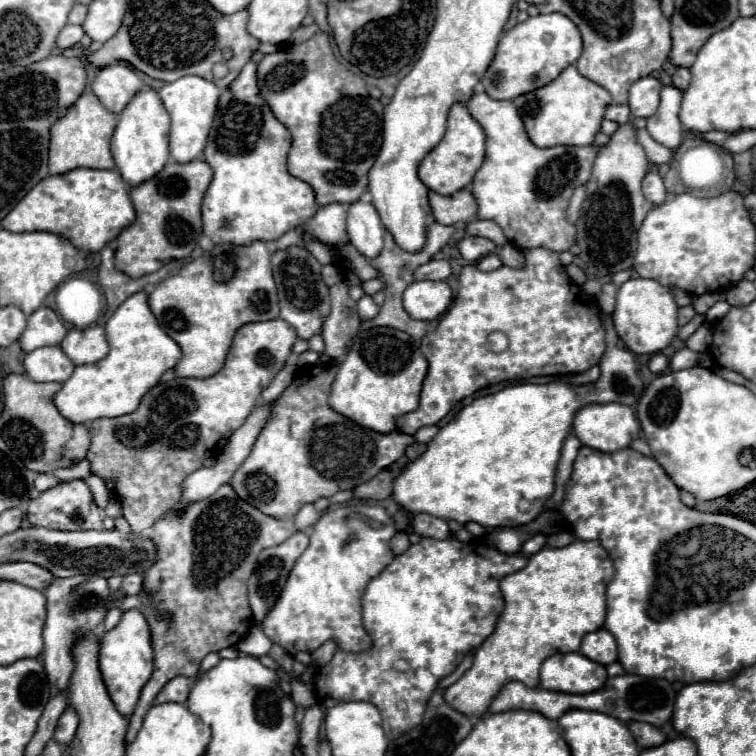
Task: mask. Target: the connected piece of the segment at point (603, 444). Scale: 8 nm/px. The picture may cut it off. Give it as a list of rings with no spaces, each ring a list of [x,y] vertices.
[[[593,402],[577,410],[573,420],[573,432],[583,446],[589,446],[601,452],[615,452],[615,450],[627,448],[631,440],[639,436],[639,422],[631,406],[625,406],[619,402],[607,402],[607,404]]]

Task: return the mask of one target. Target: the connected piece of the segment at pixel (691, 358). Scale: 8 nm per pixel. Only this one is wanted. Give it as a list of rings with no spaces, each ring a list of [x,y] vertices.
[[[683,348],[679,350],[673,358],[671,358],[671,364],[669,368],[671,370],[683,370],[683,368],[691,368],[691,366],[697,366],[697,360],[699,360],[699,354],[689,350],[689,348]]]

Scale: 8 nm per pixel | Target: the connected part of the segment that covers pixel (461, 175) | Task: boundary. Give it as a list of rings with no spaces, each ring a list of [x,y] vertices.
[[[455,104],[449,110],[447,120],[447,132],[443,140],[423,158],[419,166],[419,178],[421,182],[441,196],[451,196],[463,188],[467,188],[473,182],[475,172],[479,170],[485,154],[485,134],[483,128],[473,120],[473,116],[467,112],[463,104]]]

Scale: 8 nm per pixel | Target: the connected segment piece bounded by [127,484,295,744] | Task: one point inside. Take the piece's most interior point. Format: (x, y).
(194, 597)

